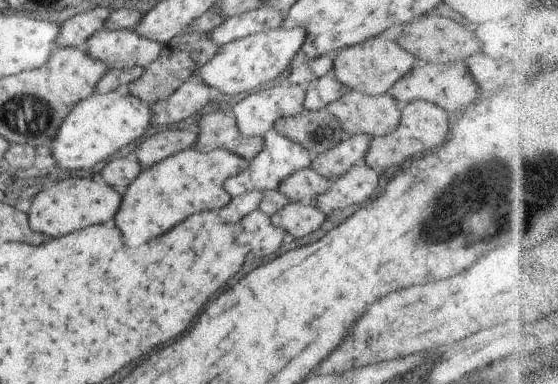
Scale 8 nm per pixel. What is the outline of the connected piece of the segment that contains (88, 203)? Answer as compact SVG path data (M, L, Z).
M91 176L88 178L67 178L57 184L51 183L49 188L43 188L31 201L28 215L29 226L33 232L47 234L51 238L65 236L73 230L81 230L89 224L101 224L115 216L121 204L120 193L115 192L108 184L98 184Z

